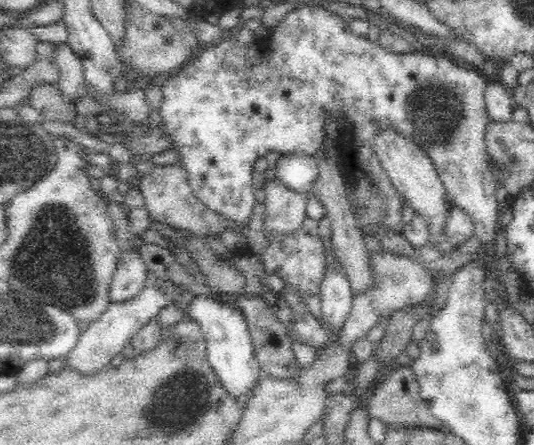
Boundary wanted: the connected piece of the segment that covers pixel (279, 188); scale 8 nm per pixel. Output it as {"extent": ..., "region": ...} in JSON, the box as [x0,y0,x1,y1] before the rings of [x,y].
{"extent":[265,174,307,232],"region":[[[269,174],[269,182],[265,184],[265,228],[267,230],[275,230],[275,232],[293,232],[297,230],[303,220],[307,218],[307,212],[305,212],[305,194],[289,188],[279,176],[273,176]]]}

